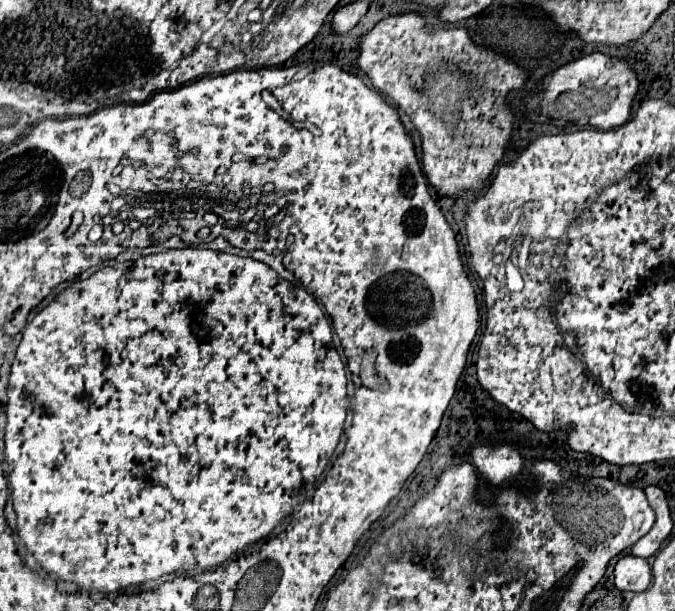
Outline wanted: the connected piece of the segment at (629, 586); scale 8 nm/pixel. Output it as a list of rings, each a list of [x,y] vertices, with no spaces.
[[[623,556],[615,566],[615,586],[619,590],[643,592],[651,582],[651,570],[645,558],[637,556]]]

